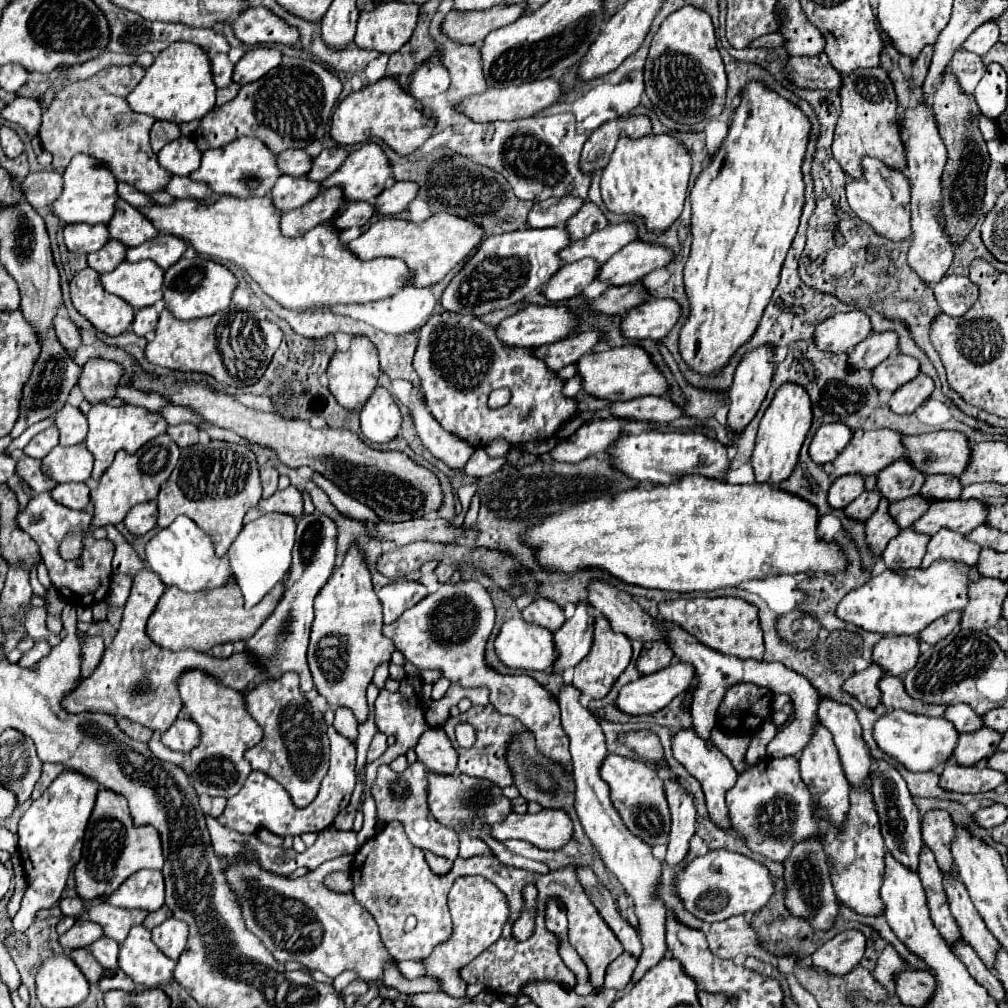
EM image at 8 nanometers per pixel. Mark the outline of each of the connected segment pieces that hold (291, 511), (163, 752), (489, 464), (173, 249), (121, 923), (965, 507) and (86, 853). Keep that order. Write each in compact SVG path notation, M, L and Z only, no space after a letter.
M290 485L284 491L276 491L270 499L260 501L254 509L250 509L246 513L244 521L258 519L260 515L266 515L266 513L286 513L286 515L298 517L298 515L302 515L302 505L304 505L302 493Z
M154 733L151 739L147 742L150 751L155 757L162 761L169 761L176 764L181 764L184 760L185 754L172 751L168 747L165 747L161 742L161 736L159 733Z
M476 449L474 455L470 457L470 461L466 463L464 473L466 473L466 475L472 475L472 477L486 477L486 475L496 473L498 469L502 469L502 465L504 465L505 461L505 456L490 458L486 455L484 449Z
M156 235L152 239L148 239L146 243L132 247L126 251L126 261L142 261L142 259L150 259L154 261L158 267L168 269L170 265L174 265L186 251L186 241L178 241L176 237L170 235Z
M94 903L88 909L88 919L104 929L104 937L122 943L134 925L140 925L148 913L142 909L124 909L110 903Z
M934 501L930 503L928 511L912 523L912 529L930 537L942 527L966 535L984 521L986 505L982 505L982 501Z
M108 789L98 791L96 807L90 817L90 825L84 837L82 859L76 865L76 891L82 899L106 899L110 897L132 873L140 869L162 869L162 847L156 829L134 829L130 825L130 813L126 813L126 799Z

